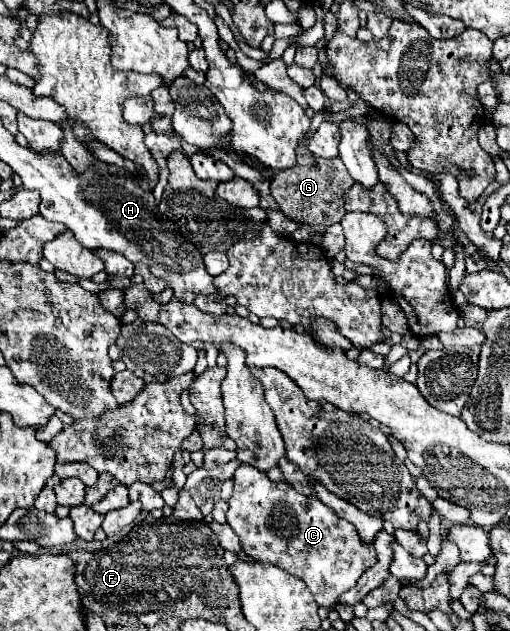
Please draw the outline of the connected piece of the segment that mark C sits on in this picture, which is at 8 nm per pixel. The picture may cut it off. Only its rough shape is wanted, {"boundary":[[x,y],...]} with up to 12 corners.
{"boundary":[[241,464],[227,524],[333,608],[375,548],[315,496]]}

